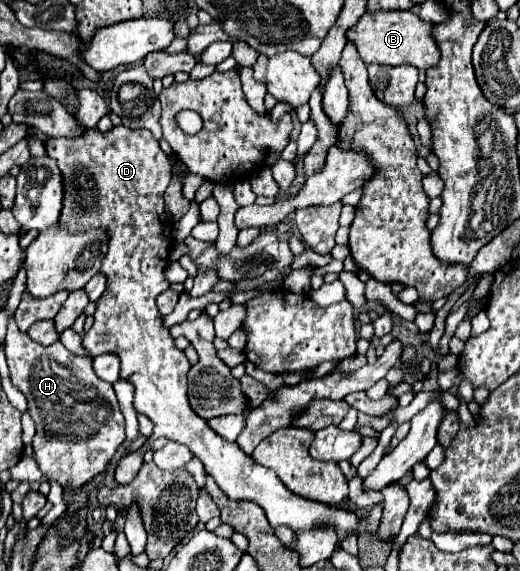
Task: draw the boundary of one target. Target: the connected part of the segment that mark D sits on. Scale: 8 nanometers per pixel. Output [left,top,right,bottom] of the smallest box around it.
[45,125,359,539]

